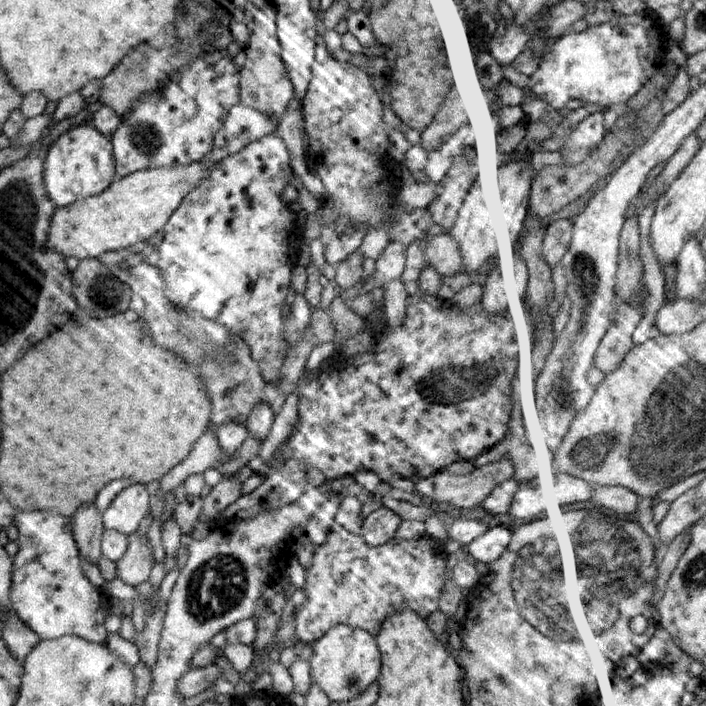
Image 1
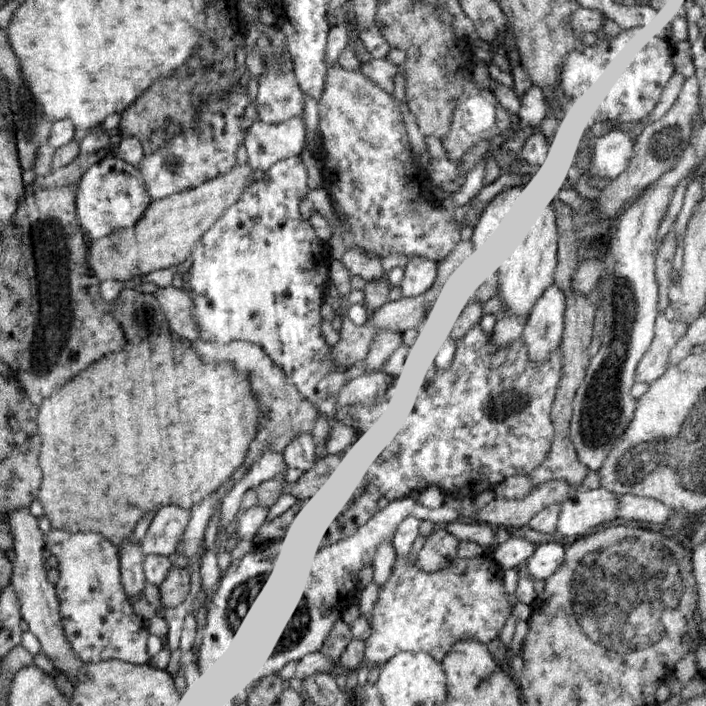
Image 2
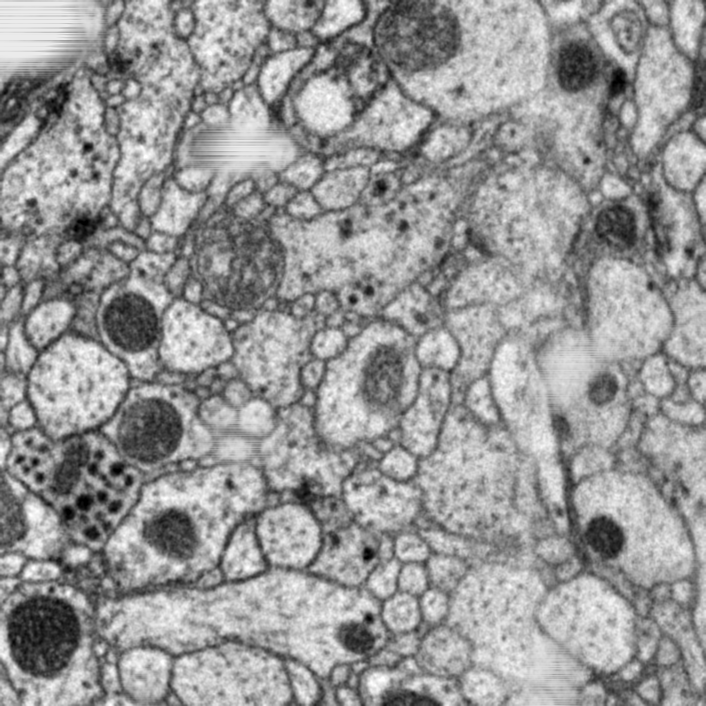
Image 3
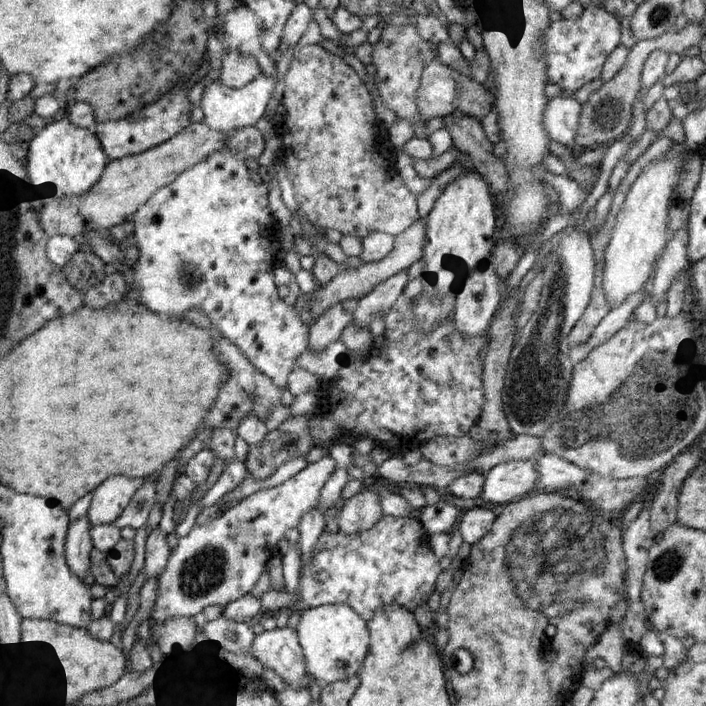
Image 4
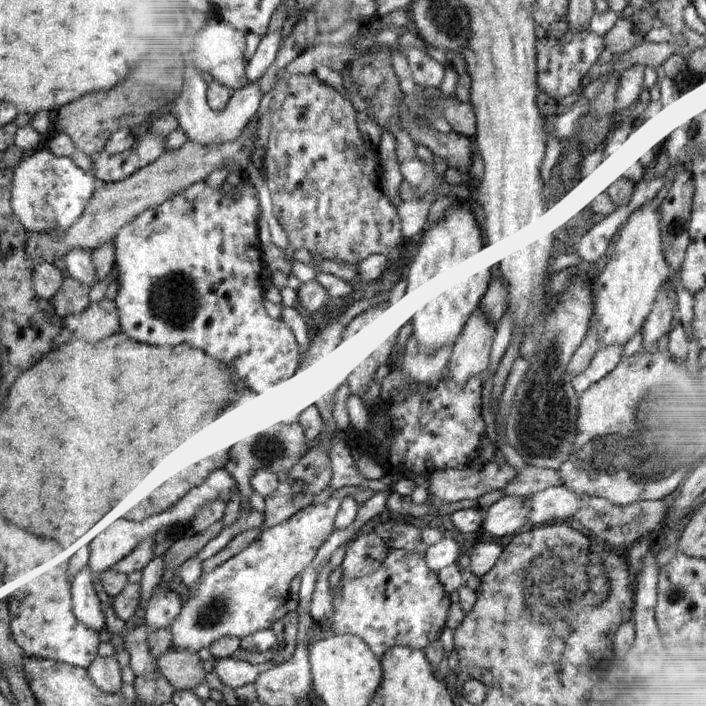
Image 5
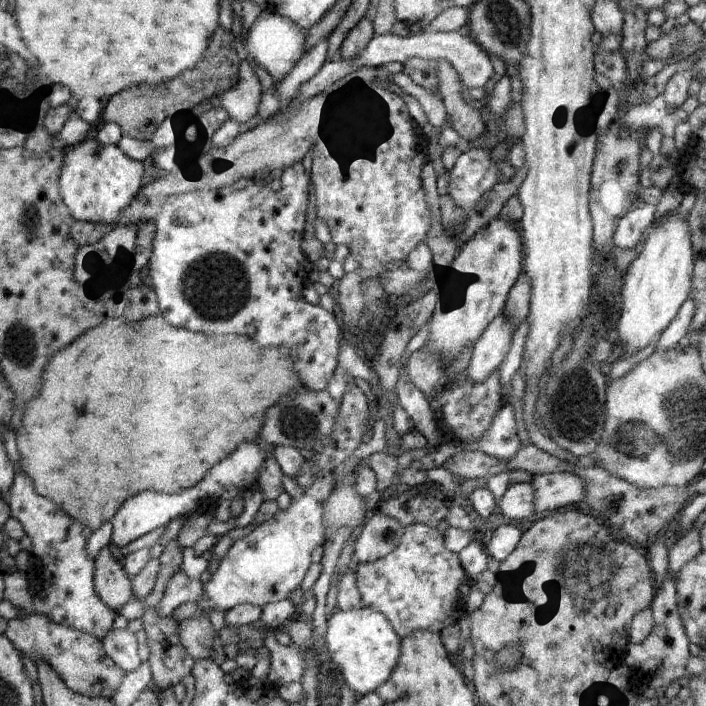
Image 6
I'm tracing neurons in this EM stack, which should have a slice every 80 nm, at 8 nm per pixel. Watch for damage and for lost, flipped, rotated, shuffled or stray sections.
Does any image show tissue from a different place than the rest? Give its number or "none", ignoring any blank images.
3

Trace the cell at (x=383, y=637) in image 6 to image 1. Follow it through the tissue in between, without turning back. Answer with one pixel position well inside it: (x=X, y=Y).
(x=348, y=662)

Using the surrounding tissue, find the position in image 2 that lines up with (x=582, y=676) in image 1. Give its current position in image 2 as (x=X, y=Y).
(x=637, y=690)

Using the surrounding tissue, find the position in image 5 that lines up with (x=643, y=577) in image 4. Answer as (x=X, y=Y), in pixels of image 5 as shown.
(x=651, y=604)

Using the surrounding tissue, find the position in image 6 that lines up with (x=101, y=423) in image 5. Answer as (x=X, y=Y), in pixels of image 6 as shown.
(x=133, y=401)

